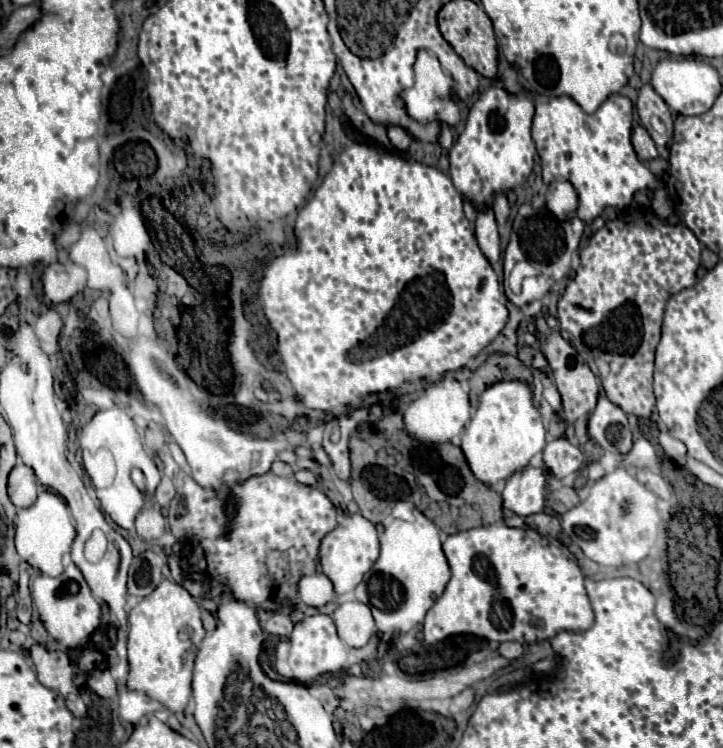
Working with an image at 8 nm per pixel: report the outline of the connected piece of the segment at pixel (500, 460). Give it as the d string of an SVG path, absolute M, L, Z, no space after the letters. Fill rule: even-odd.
M496 382L482 396L474 418L464 430L462 452L468 460L474 476L486 484L494 486L500 480L510 478L514 472L528 466L530 458L544 450L546 430L542 424L540 410L532 406L532 390L526 382Z

